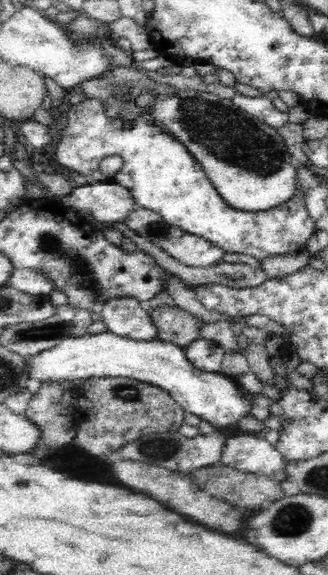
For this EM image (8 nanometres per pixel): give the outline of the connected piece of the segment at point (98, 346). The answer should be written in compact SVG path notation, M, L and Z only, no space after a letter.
M112 332L98 334L86 333L82 337L66 337L58 339L58 343L48 349L36 353L34 357L26 358L25 374L32 379L38 379L41 383L52 383L54 381L85 380L90 377L127 377L148 383L166 391L184 412L194 413L202 420L210 423L219 430L229 433L238 431L238 421L244 414L249 413L250 402L253 394L245 391L233 377L228 377L221 372L208 373L195 367L187 359L185 348L180 348L174 343L164 342L162 339L148 339L148 341L137 341L128 339Z

